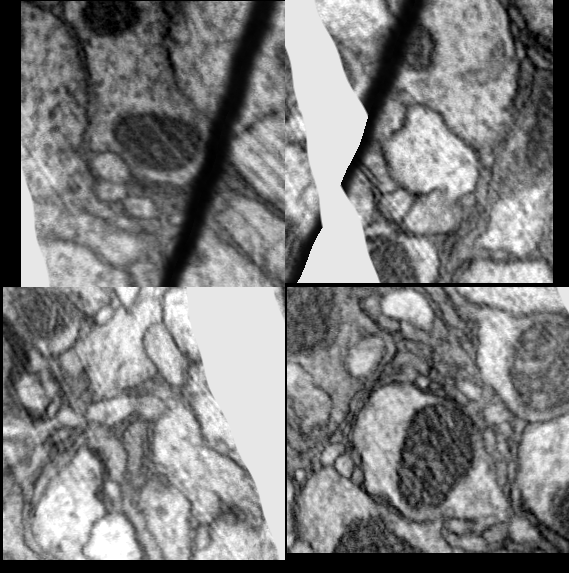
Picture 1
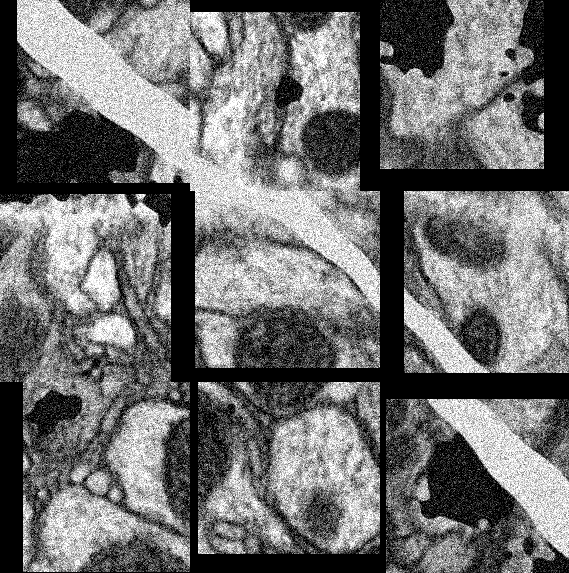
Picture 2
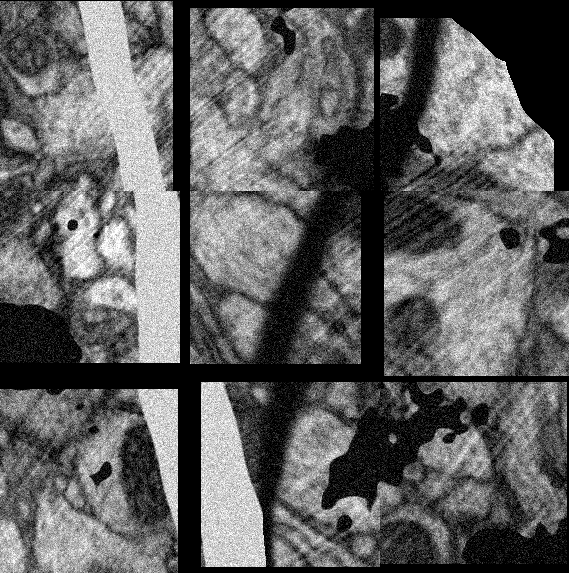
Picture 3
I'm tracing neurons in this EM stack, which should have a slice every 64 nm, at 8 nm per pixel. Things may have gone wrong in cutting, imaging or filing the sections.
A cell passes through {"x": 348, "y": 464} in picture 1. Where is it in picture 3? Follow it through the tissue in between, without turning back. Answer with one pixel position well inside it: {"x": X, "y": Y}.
{"x": 75, "y": 495}

